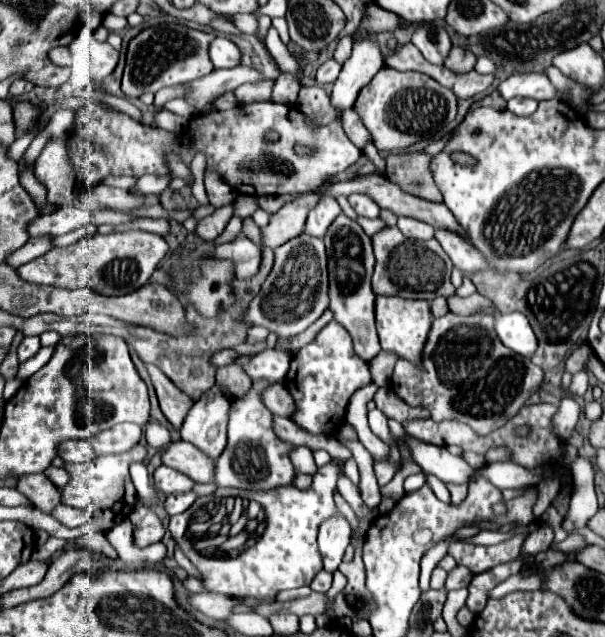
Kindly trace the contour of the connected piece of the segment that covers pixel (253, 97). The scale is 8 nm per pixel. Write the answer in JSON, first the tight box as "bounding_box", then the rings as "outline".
{"bounding_box":[236,79,274,103],"outline":[[[264,79],[258,83],[244,83],[236,89],[236,97],[238,103],[250,103],[250,101],[266,101],[272,95],[272,87],[274,81],[272,79]]]}

